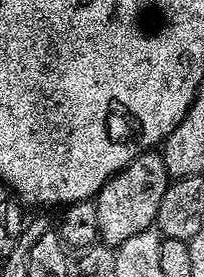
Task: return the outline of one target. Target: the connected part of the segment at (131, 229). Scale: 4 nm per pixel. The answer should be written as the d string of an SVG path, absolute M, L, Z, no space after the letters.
M150 151L140 153L132 163L106 181L95 198L100 240L110 247L116 247L131 239L131 235L139 235L144 229L153 229L159 202L163 200L163 191L167 191L170 180L164 156L160 152Z

